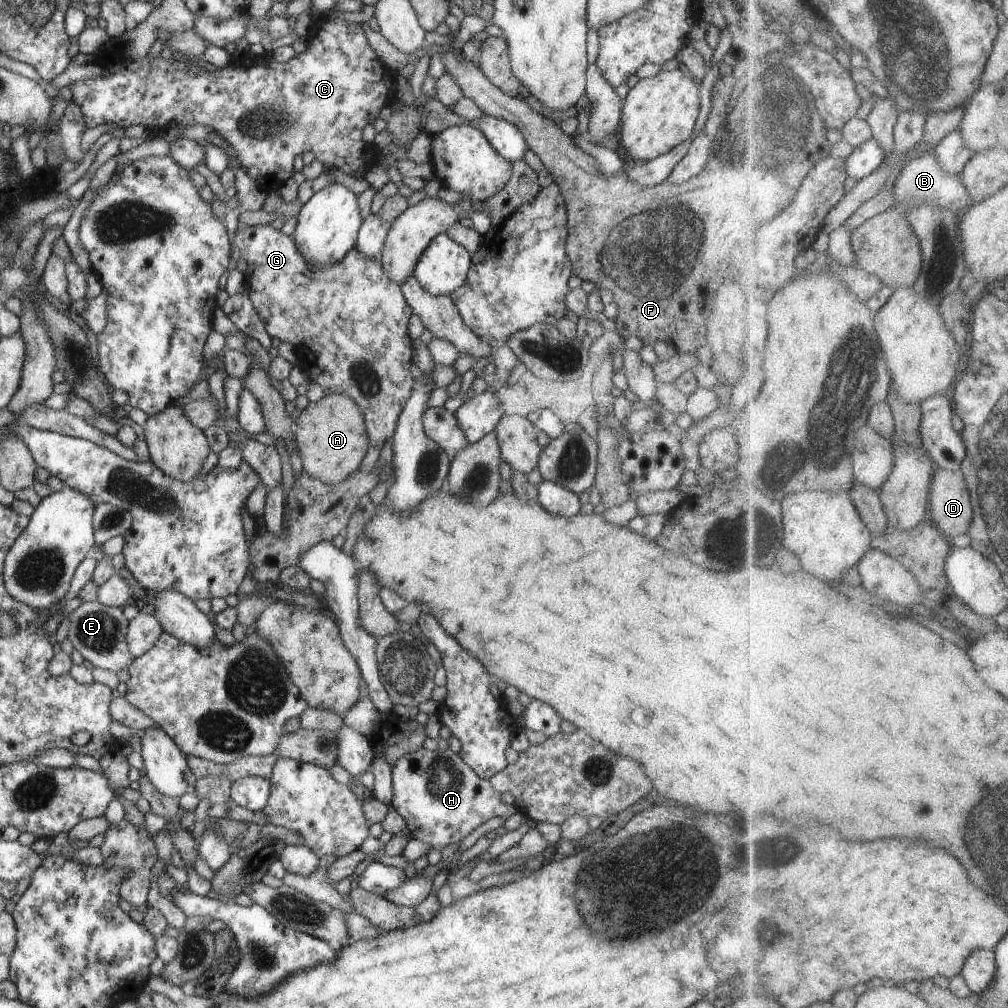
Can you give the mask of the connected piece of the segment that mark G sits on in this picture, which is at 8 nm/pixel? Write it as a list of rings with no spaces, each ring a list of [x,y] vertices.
[[[240,224],[236,233],[231,259],[236,263],[245,260],[248,264],[248,294],[268,335],[294,345],[302,354],[312,356],[312,370],[306,370],[309,379],[315,381],[325,395],[346,394],[354,398],[364,414],[370,446],[382,449],[384,442],[392,439],[415,382],[410,373],[410,365],[413,364],[412,338],[408,330],[413,313],[402,295],[401,285],[386,276],[386,270],[382,268],[382,262],[378,258],[366,258],[356,250],[356,246],[348,250],[340,262],[316,268],[310,266],[298,252],[292,236],[283,234],[271,224]]]

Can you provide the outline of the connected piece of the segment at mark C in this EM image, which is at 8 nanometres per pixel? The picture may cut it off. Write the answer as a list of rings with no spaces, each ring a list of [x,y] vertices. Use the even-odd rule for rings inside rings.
[[[320,17],[313,21],[313,25],[309,28],[309,32],[306,36],[308,48],[302,52],[302,54],[297,54],[292,60],[288,60],[286,64],[279,64],[276,60],[273,60],[272,55],[264,56],[260,63],[258,62],[247,62],[245,60],[233,62],[228,67],[216,67],[215,69],[209,65],[206,65],[202,59],[194,58],[194,61],[188,60],[178,54],[178,52],[173,53],[170,60],[164,60],[161,56],[152,57],[148,54],[144,54],[144,58],[132,58],[131,60],[125,60],[122,56],[112,56],[114,49],[108,47],[104,52],[98,55],[100,65],[103,70],[103,75],[101,77],[97,76],[95,79],[88,80],[78,80],[70,84],[68,87],[71,89],[73,101],[75,101],[81,108],[84,114],[84,121],[86,122],[86,127],[94,128],[96,126],[104,124],[116,124],[122,125],[124,127],[130,127],[133,125],[142,125],[150,133],[159,133],[164,131],[167,127],[171,127],[172,122],[176,122],[182,127],[191,125],[203,125],[208,126],[211,130],[214,130],[222,139],[227,141],[234,148],[236,158],[240,162],[240,167],[244,168],[244,171],[254,182],[258,188],[262,188],[264,192],[272,193],[273,191],[279,191],[281,186],[290,178],[290,176],[295,173],[293,170],[294,158],[298,154],[303,154],[304,152],[312,152],[324,165],[325,171],[335,170],[342,174],[346,173],[347,176],[352,176],[352,178],[365,179],[367,172],[370,168],[366,167],[368,164],[372,165],[374,160],[370,160],[372,156],[366,156],[366,142],[362,138],[362,133],[364,128],[368,124],[372,125],[374,120],[379,118],[382,108],[386,107],[386,102],[388,102],[388,70],[384,68],[384,65],[379,60],[376,52],[370,47],[367,40],[367,36],[360,25],[345,22],[344,20],[328,19],[327,17]],[[194,67],[198,68],[198,73],[195,74],[190,72],[189,69]]]

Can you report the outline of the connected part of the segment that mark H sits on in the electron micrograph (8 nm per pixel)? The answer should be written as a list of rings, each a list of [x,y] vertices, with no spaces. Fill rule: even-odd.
[[[420,748],[410,754],[398,758],[398,762],[391,766],[394,798],[392,804],[396,812],[406,821],[412,839],[420,840],[430,847],[442,850],[450,844],[460,843],[472,831],[491,818],[502,817],[508,819],[517,809],[510,804],[504,804],[501,794],[493,790],[489,780],[480,778],[462,758],[450,749],[440,748],[436,751]]]

